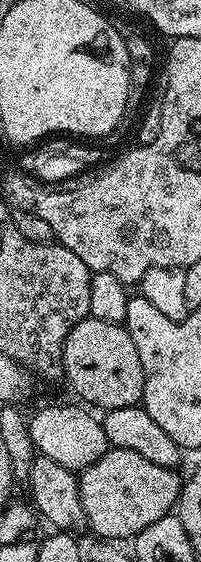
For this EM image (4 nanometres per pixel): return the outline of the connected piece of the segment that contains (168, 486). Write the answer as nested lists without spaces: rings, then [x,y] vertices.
[[[127,448],[109,449],[95,464],[80,471],[77,479],[88,529],[93,529],[101,540],[136,539],[147,524],[155,524],[155,520],[166,517],[176,507],[183,481],[182,475],[177,473],[176,469],[143,460],[139,452]]]

